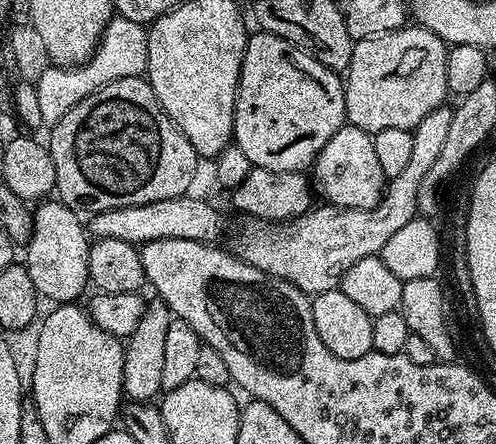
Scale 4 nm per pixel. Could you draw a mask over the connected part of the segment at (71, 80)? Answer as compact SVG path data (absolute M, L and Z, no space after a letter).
M112 16L99 45L95 48L95 54L84 65L70 67L51 65L40 75L39 81L34 82L44 126L54 127L66 113L73 111L73 107L77 107L77 103L81 103L81 99L93 95L98 89L117 79L144 76L147 72L148 59L149 43L144 25L133 23L133 19Z

